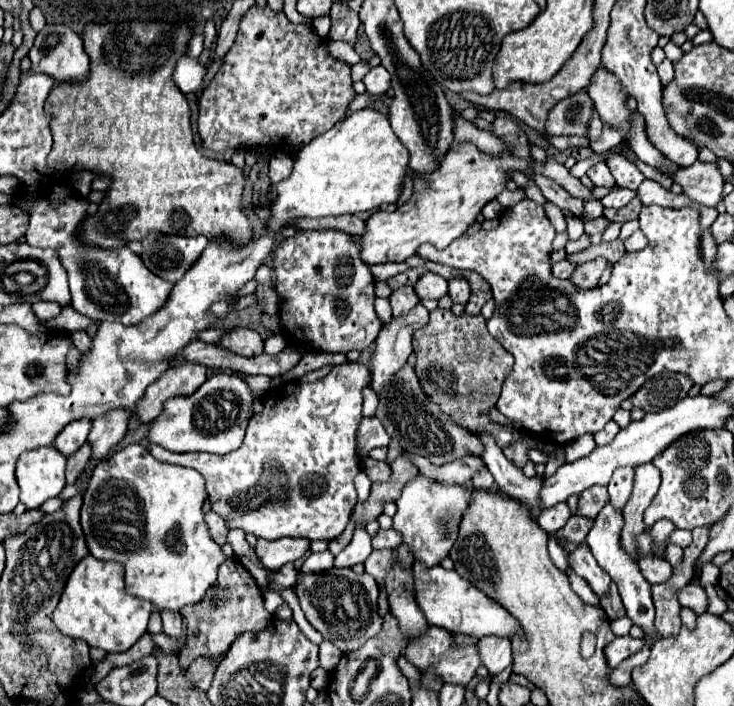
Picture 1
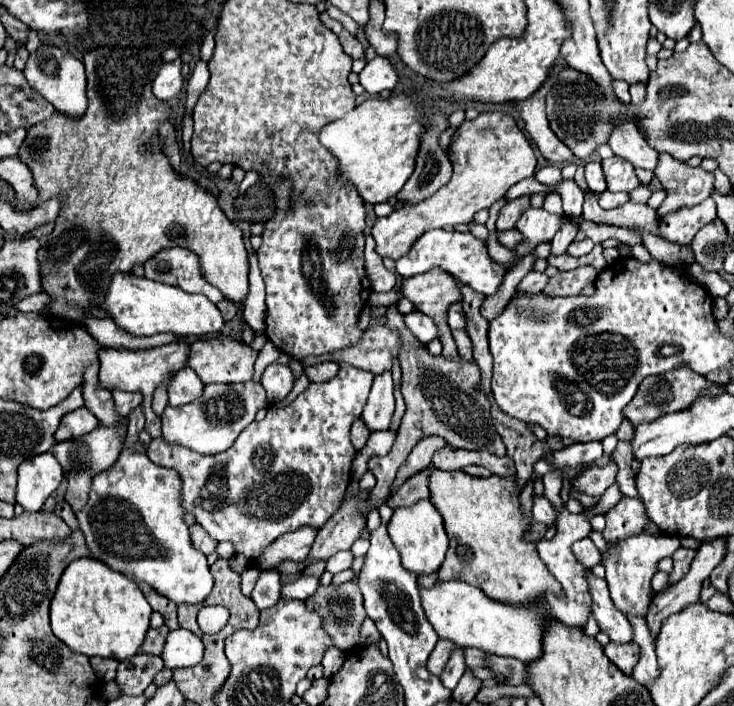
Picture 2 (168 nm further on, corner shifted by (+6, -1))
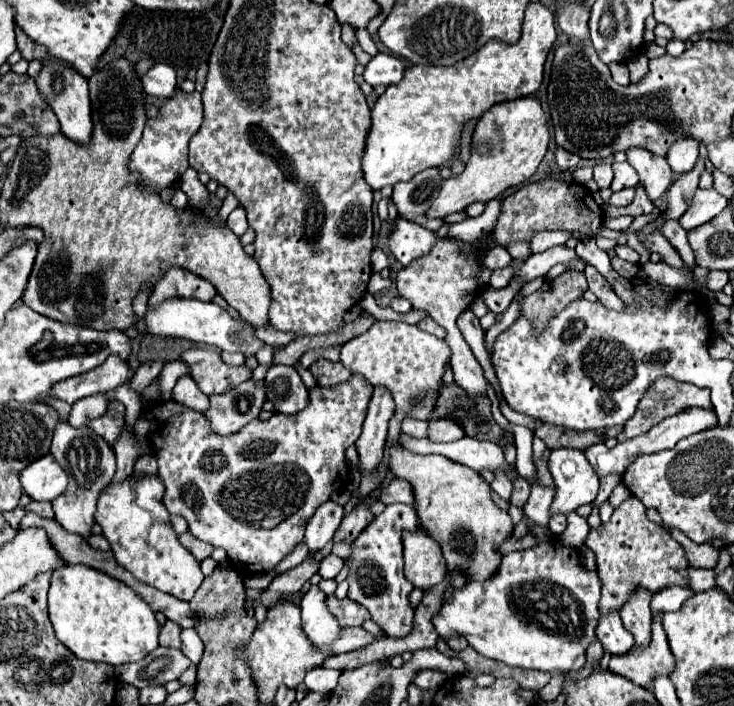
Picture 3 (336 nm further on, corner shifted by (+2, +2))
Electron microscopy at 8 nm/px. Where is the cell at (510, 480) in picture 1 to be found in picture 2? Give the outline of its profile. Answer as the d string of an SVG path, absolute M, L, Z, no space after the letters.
M533 495L533 519L539 523L555 525L555 511L545 495Z

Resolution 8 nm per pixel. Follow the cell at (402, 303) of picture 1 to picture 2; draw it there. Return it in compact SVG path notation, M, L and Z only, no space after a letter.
M396 304L387 308L385 325L389 329L395 329L399 333L399 361L403 369L403 397L407 403L405 417L401 421L397 439L393 443L393 449L385 457L373 456L368 462L368 469L377 477L377 485L371 491L375 505L381 505L387 497L387 491L391 487L391 479L395 479L397 469L403 465L411 449L417 445L421 437L427 435L439 435L443 437L451 447L461 449L487 449L495 455L505 455L505 445L499 437L499 433L493 427L491 421L491 401L481 391L481 371L475 361L465 361L457 355L457 359L449 359L443 355L431 355L427 345L423 345L419 339L413 337L413 333L407 329L404 323L404 315L401 314Z

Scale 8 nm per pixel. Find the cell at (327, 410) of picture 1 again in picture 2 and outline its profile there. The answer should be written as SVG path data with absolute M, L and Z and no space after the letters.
M349 363L339 367L339 373L331 381L309 383L309 387L291 405L277 407L271 403L265 419L249 423L243 435L239 435L235 445L225 453L201 455L185 447L169 445L163 437L150 442L147 457L157 465L175 469L183 477L185 511L193 513L197 523L201 523L213 539L231 541L237 553L253 561L261 553L261 547L267 547L287 531L295 531L299 527L319 531L341 507L347 483L351 481L351 463L355 459L349 429L365 407L373 375L351 367Z

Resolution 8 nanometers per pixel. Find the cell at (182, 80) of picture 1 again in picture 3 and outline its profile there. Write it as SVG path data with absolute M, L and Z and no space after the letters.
M153 64L141 76L141 84L143 84L145 94L159 96L159 98L167 98L177 88L175 70L171 66L167 66L167 64Z

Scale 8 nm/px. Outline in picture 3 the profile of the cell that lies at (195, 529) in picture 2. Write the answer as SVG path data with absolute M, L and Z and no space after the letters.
M191 532L181 534L181 536L179 536L179 542L181 542L199 562L201 562L203 558L207 558L207 556L213 552L211 544L203 544L201 540L195 540L195 536L191 536Z

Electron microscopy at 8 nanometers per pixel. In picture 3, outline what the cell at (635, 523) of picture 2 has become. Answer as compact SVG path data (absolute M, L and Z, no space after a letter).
M635 496L621 502L609 522L601 524L601 528L593 528L585 546L589 546L597 558L597 574L601 580L601 616L619 612L637 588L645 588L655 594L669 586L689 586L687 570L691 564L685 558L683 546L675 542L667 530L659 528L645 516L645 506L639 504Z

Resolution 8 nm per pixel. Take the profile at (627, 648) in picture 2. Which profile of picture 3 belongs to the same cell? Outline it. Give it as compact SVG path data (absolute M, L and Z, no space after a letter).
M661 614L653 622L651 644L643 648L643 652L633 648L627 656L611 656L609 670L641 688L651 688L655 676L669 676L675 670L675 658L661 628Z

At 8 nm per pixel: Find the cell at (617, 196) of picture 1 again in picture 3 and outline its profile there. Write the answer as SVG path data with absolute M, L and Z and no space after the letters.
M623 188L623 190L619 190L619 192L615 192L611 196L609 204L613 204L613 206L627 206L627 204L633 202L633 198L635 198L635 188Z

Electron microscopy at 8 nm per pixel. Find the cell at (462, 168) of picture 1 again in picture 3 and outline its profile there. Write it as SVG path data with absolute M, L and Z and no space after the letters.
M527 96L493 106L489 112L483 114L475 128L475 140L487 142L491 152L487 156L473 152L465 170L459 176L443 180L441 192L429 208L429 216L443 218L453 212L463 212L463 208L473 202L489 202L503 194L509 186L517 186L529 180L549 148L549 138L551 134L547 126L547 116L539 100Z

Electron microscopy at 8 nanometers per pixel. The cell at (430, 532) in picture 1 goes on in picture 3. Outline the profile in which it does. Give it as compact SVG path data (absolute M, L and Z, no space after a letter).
M405 532L405 578L419 590L431 590L441 584L447 576L447 564L441 554L441 548L427 532Z

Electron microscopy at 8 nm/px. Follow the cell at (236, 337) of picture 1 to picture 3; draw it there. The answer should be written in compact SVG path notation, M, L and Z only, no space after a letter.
M185 350L181 360L189 364L191 376L205 396L223 394L251 378L247 366L227 366L217 350Z

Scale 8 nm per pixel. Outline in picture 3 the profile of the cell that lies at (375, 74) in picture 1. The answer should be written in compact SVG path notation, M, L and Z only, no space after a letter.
M379 52L379 54L373 56L371 62L365 66L363 78L365 78L365 82L371 84L371 86L377 86L377 84L391 86L391 84L403 80L403 72L405 72L405 66L403 66L403 62L401 62L397 56Z

